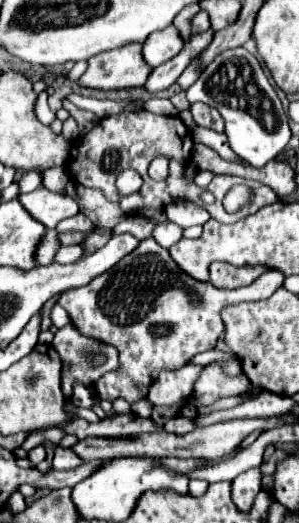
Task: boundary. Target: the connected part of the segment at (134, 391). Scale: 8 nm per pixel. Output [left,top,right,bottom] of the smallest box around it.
[57,238,283,404]

